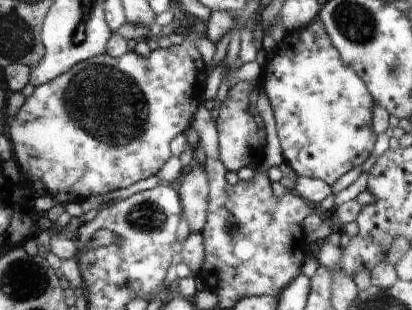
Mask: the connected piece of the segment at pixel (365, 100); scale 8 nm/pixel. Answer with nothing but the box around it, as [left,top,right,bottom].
[260,19,376,186]

